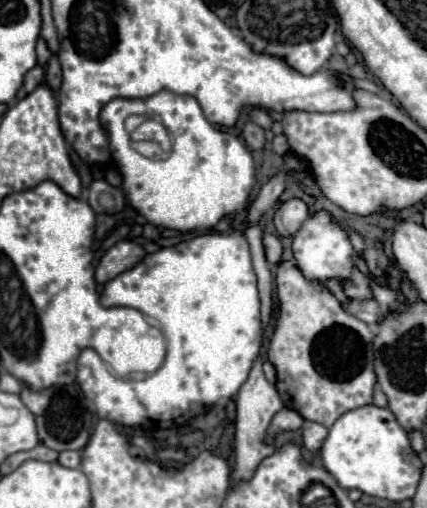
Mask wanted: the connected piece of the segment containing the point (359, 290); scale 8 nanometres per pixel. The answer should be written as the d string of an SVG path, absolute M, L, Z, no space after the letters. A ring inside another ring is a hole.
M353 271L353 283L351 285L345 285L345 295L351 297L351 299L361 299L361 301L367 301L373 297L371 293L371 287L369 287L369 279L361 273L361 271Z

